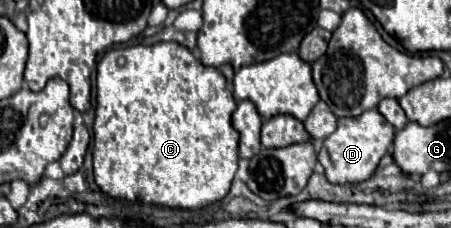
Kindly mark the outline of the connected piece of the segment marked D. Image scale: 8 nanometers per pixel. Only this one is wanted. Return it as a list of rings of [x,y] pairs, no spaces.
[[[368,110],[360,118],[340,118],[336,132],[324,140],[328,158],[332,162],[324,164],[328,182],[356,184],[368,180],[376,172],[380,158],[388,154],[392,140],[394,140],[394,128],[390,122],[384,120],[384,116],[378,110]]]

